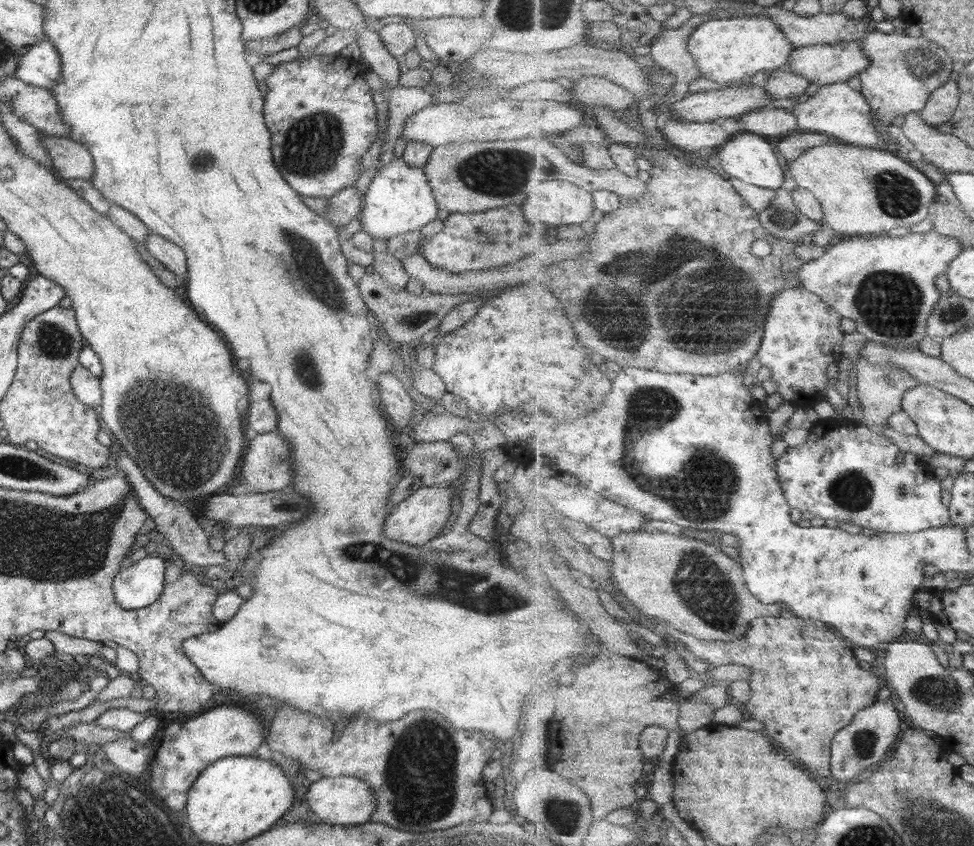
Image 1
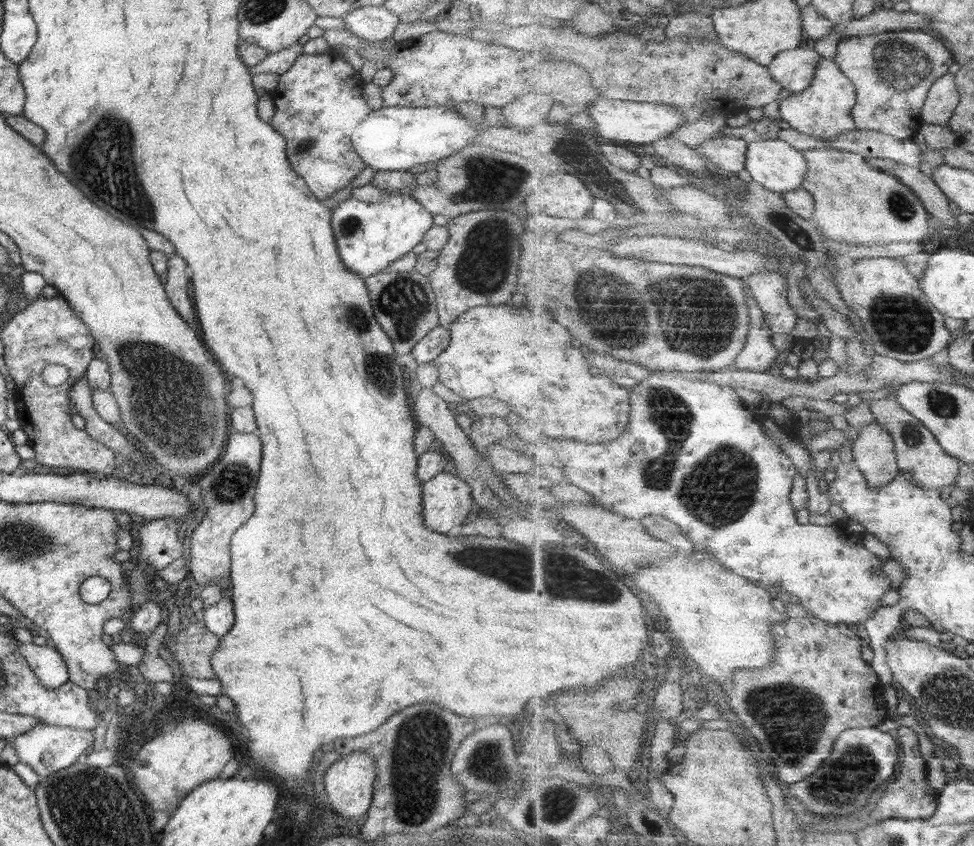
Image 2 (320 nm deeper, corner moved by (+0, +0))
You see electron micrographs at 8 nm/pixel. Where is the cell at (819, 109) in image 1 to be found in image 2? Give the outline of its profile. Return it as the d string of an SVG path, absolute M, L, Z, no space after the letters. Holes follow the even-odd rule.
M821 57L810 87L800 93L791 93L786 99L782 99L779 102L779 114L798 132L812 135L823 141L831 140L840 134L858 129L854 119L854 106L857 104L857 99L858 92L851 79L839 70L833 60Z

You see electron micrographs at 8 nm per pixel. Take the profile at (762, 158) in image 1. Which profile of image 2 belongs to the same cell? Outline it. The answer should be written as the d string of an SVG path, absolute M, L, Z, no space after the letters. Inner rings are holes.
M785 140L748 143L746 168L755 182L776 193L797 190L806 182L807 160Z

